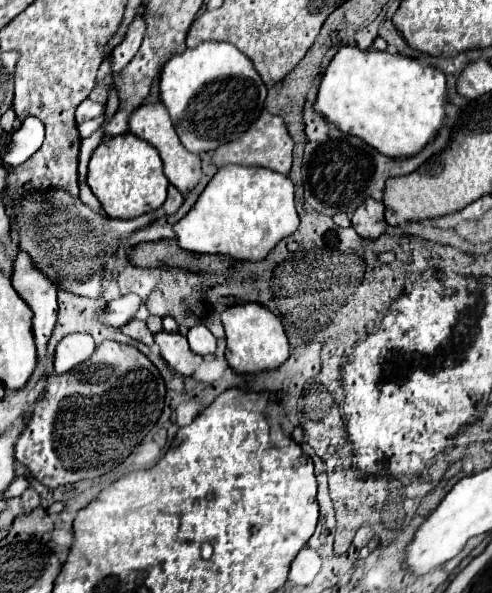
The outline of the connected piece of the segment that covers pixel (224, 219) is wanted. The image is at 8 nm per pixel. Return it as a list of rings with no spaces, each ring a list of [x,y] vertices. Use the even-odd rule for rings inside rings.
[[[228,164],[218,168],[190,212],[174,224],[176,240],[184,250],[198,254],[226,254],[236,260],[262,260],[286,236],[296,232],[294,184],[288,176],[268,168]]]

